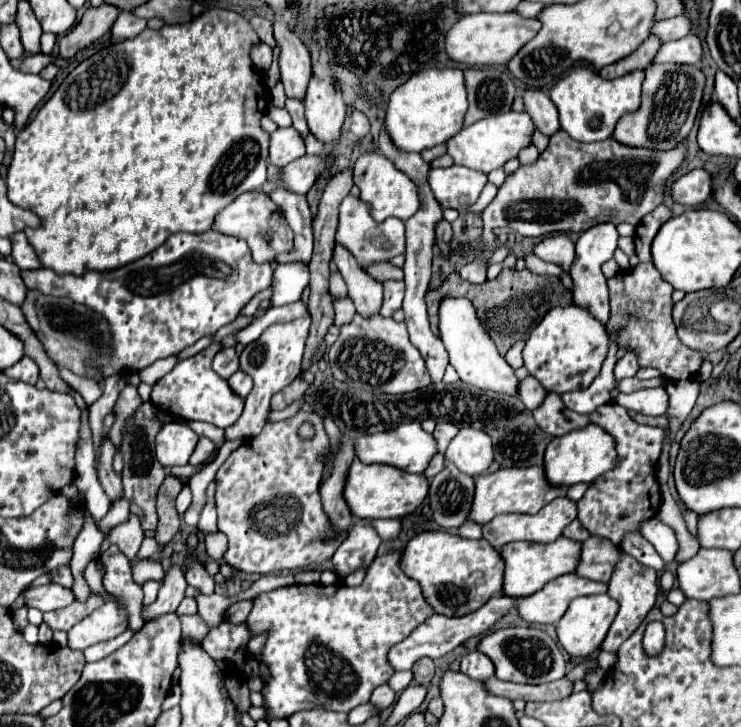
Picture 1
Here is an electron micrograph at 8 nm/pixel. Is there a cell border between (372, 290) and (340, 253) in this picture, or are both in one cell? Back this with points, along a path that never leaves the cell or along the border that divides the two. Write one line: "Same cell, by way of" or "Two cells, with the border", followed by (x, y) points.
Same cell, by way of (353, 275)

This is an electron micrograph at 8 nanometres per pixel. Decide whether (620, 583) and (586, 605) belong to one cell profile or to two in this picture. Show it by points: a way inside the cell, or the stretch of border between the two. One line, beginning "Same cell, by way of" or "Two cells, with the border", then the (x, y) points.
Two cells, with the border (601, 649), (601, 644), (605, 640), (605, 636), (607, 636), (607, 632), (619, 611), (619, 603), (607, 593)

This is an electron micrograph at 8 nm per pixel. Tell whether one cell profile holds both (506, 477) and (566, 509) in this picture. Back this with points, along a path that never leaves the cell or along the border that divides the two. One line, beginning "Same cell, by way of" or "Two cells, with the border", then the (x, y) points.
Two cells, with the border (483, 527), (491, 522), (495, 516), (499, 516), (499, 514), (537, 514), (545, 504), (552, 502), (555, 498), (566, 495)

